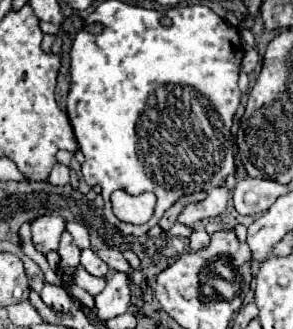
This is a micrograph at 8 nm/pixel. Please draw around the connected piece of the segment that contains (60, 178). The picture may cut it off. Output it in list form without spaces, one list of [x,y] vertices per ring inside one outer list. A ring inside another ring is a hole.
[[[57,162],[51,168],[51,174],[49,174],[47,182],[53,184],[53,186],[65,186],[65,184],[69,184],[69,166],[63,166],[63,164]]]

